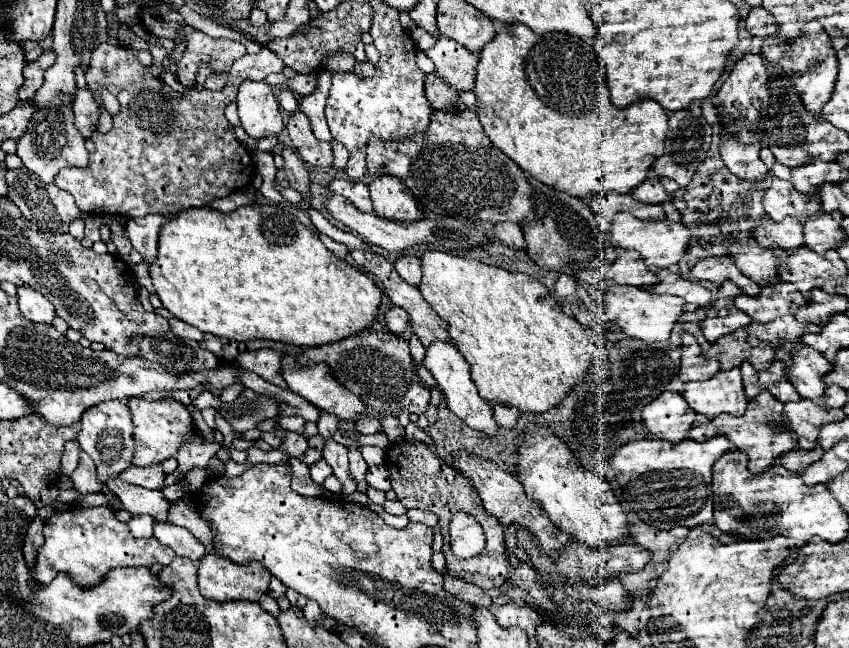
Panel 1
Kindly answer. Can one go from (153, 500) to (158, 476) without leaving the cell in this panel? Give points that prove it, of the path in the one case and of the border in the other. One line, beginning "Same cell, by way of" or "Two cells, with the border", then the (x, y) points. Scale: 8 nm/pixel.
Two cells, with the border (119, 475), (120, 480), (122, 480), (122, 482), (125, 482), (126, 484), (141, 486), (142, 488), (148, 490), (160, 489)

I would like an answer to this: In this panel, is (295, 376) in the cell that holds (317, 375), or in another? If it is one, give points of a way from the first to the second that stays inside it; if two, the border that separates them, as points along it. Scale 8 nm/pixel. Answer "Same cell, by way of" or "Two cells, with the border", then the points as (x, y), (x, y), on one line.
Same cell, by way of (308, 383)

